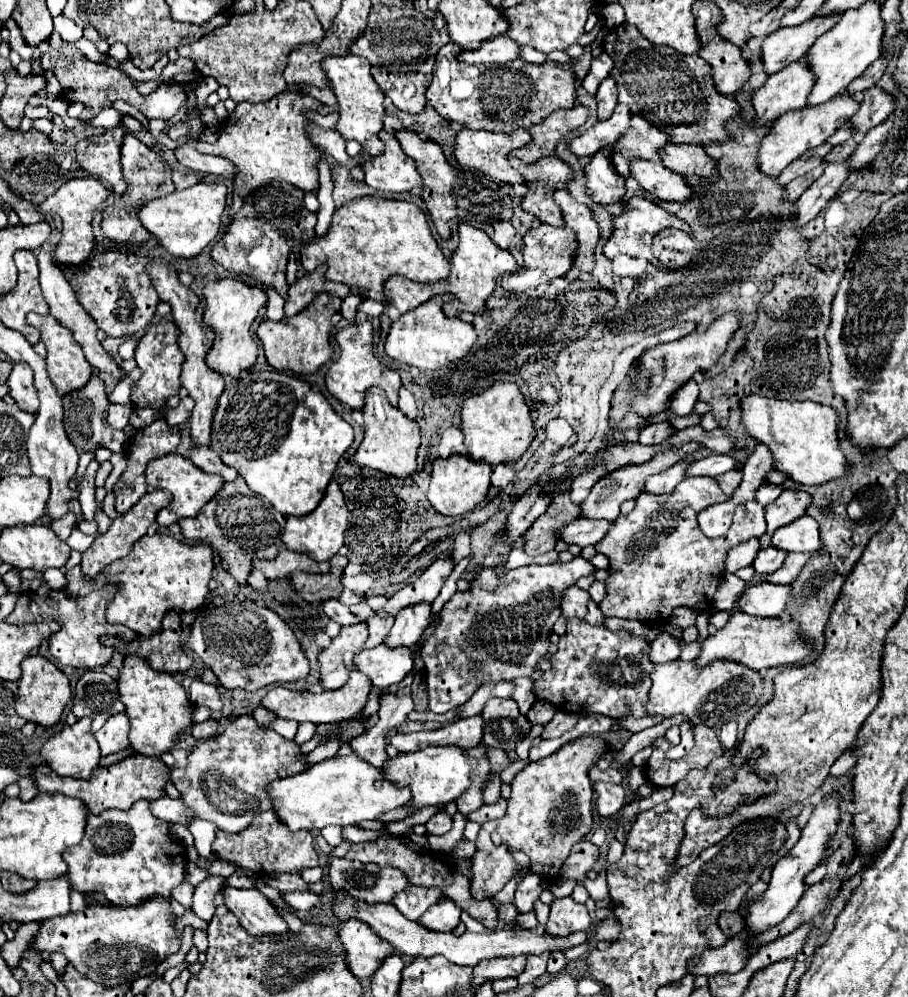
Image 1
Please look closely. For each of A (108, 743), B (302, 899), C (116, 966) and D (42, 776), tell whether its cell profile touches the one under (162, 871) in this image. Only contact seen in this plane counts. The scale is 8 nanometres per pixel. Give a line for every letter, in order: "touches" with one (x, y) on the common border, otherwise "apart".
A: apart
B: apart
C: touches (149, 897)
D: touches (119, 809)

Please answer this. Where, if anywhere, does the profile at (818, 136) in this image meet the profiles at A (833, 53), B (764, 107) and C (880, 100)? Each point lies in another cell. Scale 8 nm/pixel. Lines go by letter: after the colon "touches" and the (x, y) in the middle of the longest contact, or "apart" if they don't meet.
A: touches (826, 101)
B: touches (787, 112)
C: touches (855, 112)

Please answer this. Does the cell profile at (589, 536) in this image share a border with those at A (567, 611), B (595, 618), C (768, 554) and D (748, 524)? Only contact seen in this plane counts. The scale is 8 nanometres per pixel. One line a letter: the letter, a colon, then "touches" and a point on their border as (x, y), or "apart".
A: apart
B: apart
C: apart
D: touches (605, 534)

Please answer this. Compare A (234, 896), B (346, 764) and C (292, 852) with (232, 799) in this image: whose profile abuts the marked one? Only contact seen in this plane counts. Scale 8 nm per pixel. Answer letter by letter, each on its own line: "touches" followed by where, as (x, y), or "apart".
A: apart
B: touches (280, 779)
C: touches (243, 828)

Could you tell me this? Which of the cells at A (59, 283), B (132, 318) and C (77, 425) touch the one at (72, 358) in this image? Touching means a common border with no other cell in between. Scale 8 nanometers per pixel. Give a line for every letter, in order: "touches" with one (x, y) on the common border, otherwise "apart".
A: touches (73, 339)
B: apart
C: touches (79, 388)

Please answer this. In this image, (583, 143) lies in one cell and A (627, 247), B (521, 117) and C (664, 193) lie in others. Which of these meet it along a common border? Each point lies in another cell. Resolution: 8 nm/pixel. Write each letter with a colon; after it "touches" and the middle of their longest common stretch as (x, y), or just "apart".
A: apart
B: apart
C: apart

